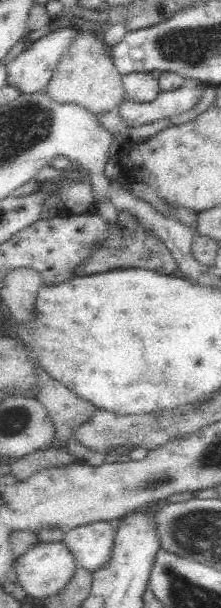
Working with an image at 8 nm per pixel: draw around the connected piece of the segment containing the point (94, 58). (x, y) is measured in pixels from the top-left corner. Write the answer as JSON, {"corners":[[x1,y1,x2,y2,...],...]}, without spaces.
{"corners":[[78,30,68,41,44,92,57,103,77,104,93,115,115,110,125,99,122,77,115,66,111,47,97,32]]}

